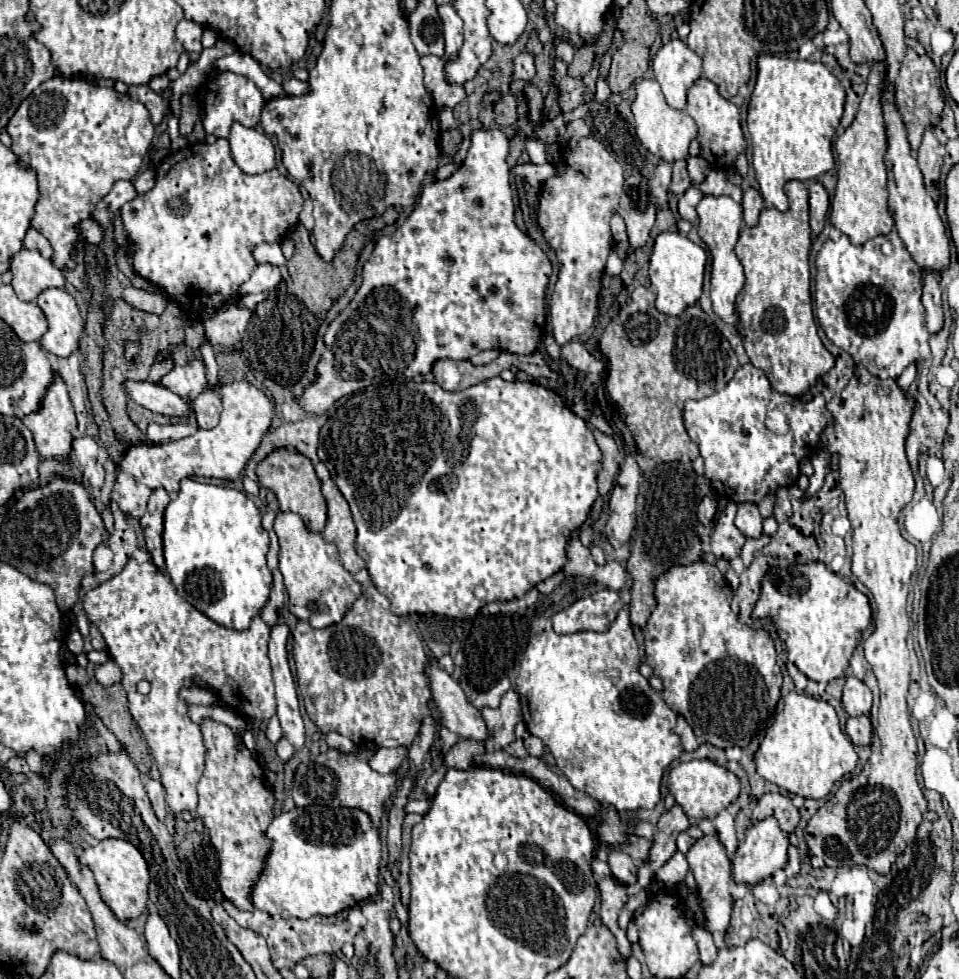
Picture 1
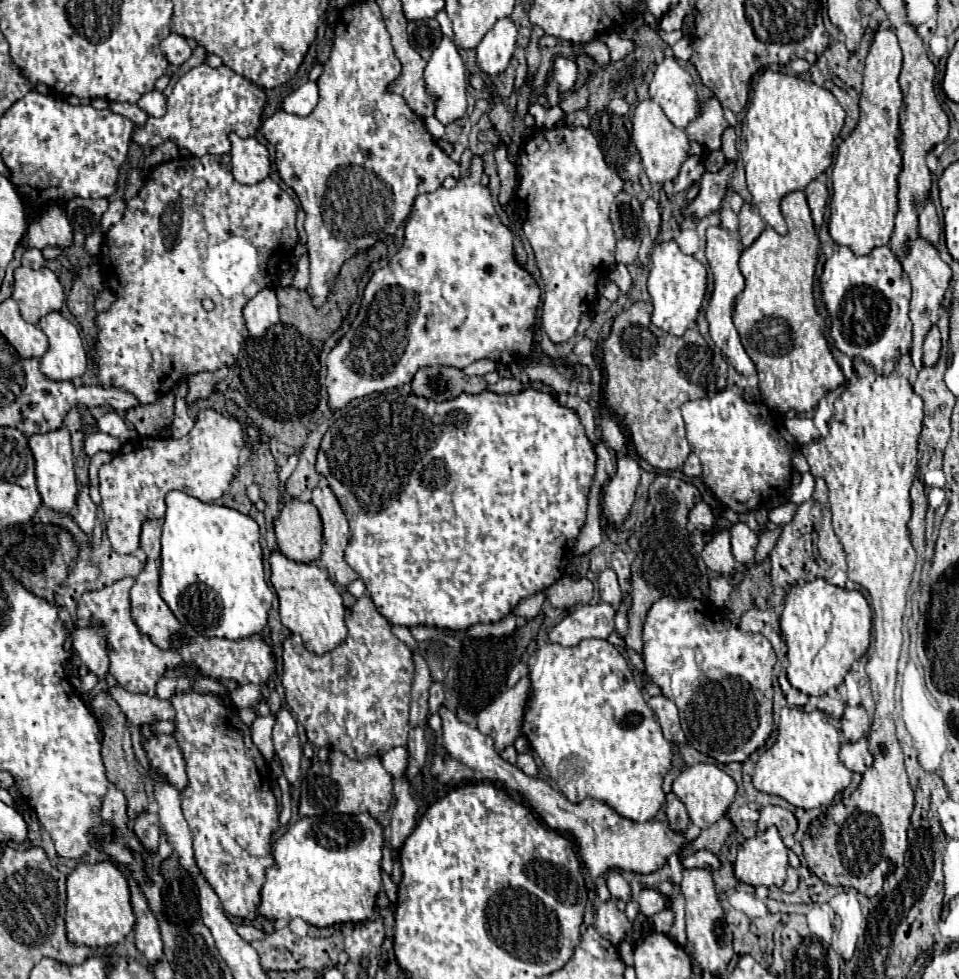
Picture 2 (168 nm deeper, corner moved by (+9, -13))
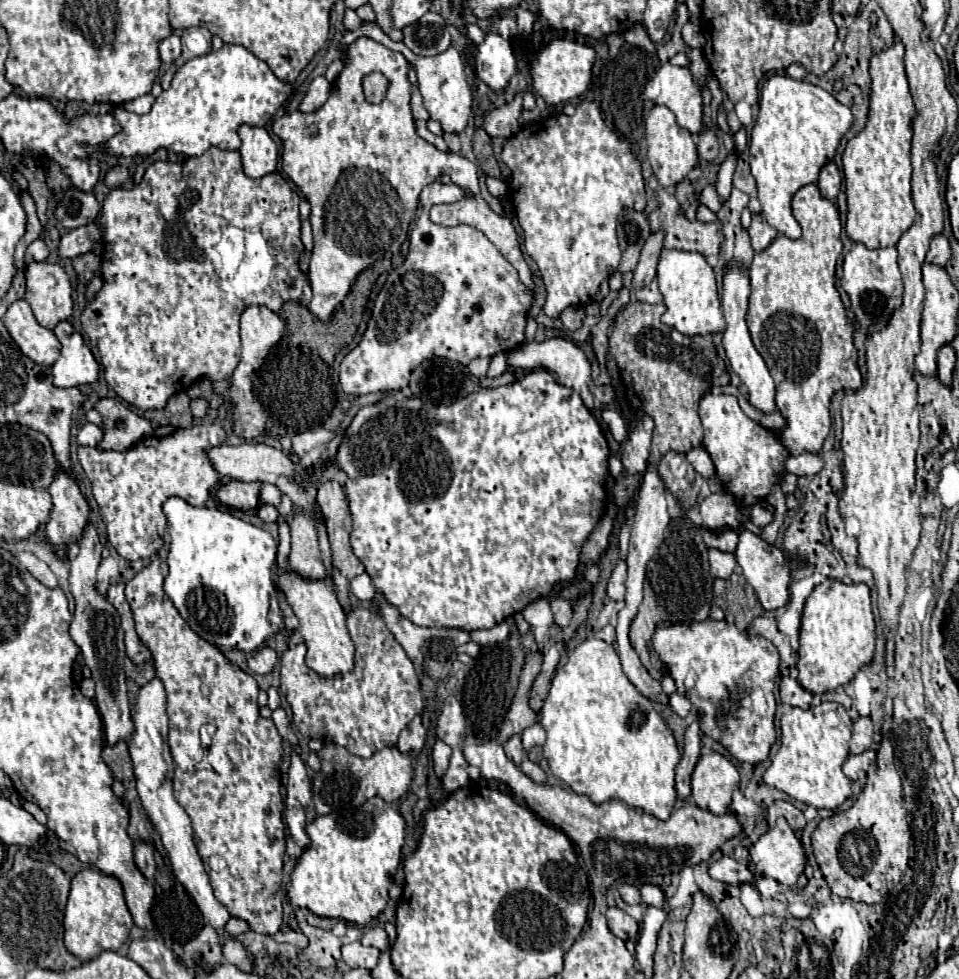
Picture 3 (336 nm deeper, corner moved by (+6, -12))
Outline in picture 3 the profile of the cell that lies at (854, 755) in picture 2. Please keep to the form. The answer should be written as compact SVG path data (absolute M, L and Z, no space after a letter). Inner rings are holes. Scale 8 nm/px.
M870 749L866 753L860 753L860 755L850 755L844 763L844 773L846 777L850 777L852 781L858 781L860 775L870 767L870 763L876 759L876 751Z

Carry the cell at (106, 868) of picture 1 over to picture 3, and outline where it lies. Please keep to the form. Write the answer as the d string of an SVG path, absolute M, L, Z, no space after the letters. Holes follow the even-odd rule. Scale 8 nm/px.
M84 869L72 879L68 905L64 911L64 945L82 963L96 959L102 951L118 951L126 941L134 921L124 901L124 891L118 879L102 871Z

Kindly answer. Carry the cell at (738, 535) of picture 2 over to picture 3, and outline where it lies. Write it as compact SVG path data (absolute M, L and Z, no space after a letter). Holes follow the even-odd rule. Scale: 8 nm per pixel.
M742 531L740 533L740 543L738 543L738 549L736 549L734 555L736 555L738 565L744 571L746 581L754 587L754 591L756 591L756 595L758 595L758 599L760 599L760 603L766 611L780 609L790 601L788 585L790 585L792 569L790 569L788 557L784 557L782 549L778 549L776 545L766 543L764 539L760 539L758 535L754 535L750 531Z

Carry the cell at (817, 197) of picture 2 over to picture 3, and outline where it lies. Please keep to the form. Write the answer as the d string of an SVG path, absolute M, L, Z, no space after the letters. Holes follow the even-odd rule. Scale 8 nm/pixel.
M830 161L828 165L822 167L820 171L820 179L818 179L818 187L820 187L820 193L828 199L836 199L836 195L840 193L840 185L842 185L842 177L840 177L840 171L836 167L834 161Z

